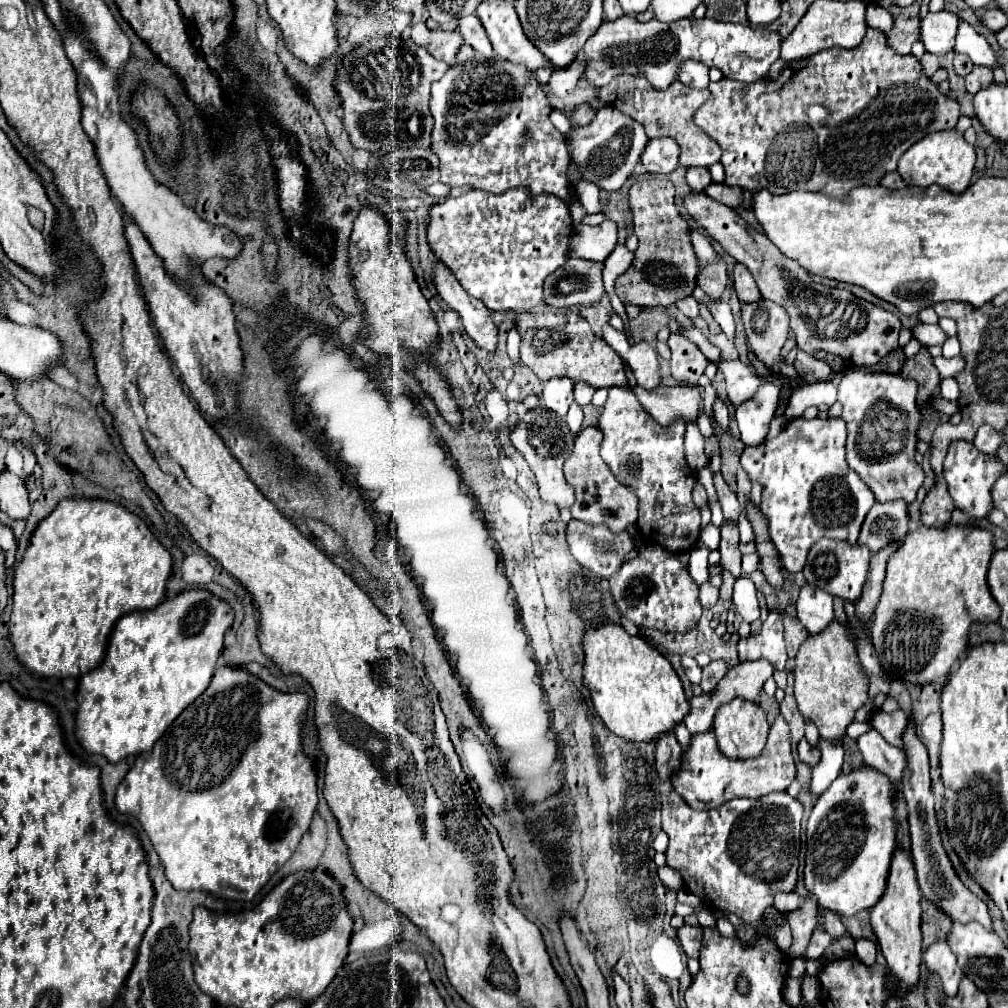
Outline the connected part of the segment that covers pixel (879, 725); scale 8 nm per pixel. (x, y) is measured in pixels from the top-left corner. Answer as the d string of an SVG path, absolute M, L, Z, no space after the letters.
M878 710L872 716L872 726L886 738L890 740L890 744L902 748L904 740L902 740L902 732L906 730L906 724L910 722L910 716L904 710L896 710L892 714L886 714L882 710Z

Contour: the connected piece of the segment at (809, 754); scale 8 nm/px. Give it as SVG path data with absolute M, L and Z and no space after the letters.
M802 738L802 740L798 742L798 754L800 754L802 762L804 762L804 764L808 764L810 768L812 768L812 766L816 766L816 764L818 764L818 760L820 760L820 750L818 750L818 748L814 748L814 746L810 746L806 738Z

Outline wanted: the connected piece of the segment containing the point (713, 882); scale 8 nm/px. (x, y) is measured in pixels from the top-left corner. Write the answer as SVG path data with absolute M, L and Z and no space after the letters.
M666 790L662 794L662 830L670 836L670 844L668 844L668 850L666 850L666 864L670 868L676 868L680 874L682 874L682 880L684 880L684 888L692 894L696 894L706 906L712 906L712 908L724 908L728 912L734 912L738 914L744 922L752 924L752 922L758 922L764 914L764 910L768 906L772 906L772 900L774 900L774 894L778 890L782 892L792 892L794 886L796 886L796 880L798 880L798 854L800 854L800 820L802 820L802 804L792 798L788 792L770 792L762 798L734 798L714 810L694 810L690 808L674 790Z

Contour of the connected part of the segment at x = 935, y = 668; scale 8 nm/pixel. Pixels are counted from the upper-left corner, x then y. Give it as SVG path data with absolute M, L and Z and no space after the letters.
M920 526L916 532L908 532L900 550L896 550L886 568L884 590L870 622L872 646L878 654L882 672L888 680L908 684L930 684L938 678L948 678L952 666L962 658L968 648L968 630L974 622L996 622L1000 608L990 596L986 584L986 572L992 548L992 532L974 526L954 526L946 530Z

